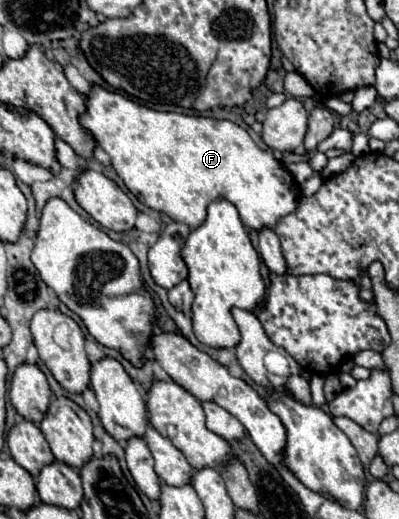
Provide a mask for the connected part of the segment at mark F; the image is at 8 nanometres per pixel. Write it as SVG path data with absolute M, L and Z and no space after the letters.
M92 84L90 92L86 94L86 112L80 114L78 120L86 130L92 132L96 142L110 156L116 174L142 204L152 210L164 212L172 220L184 222L190 228L196 228L200 226L200 222L204 222L206 206L216 198L232 202L240 212L242 222L254 230L260 230L264 226L274 228L282 216L296 210L300 188L296 194L290 174L270 154L270 150L260 150L250 134L230 120L158 112L130 100L124 94L110 92L98 84Z

